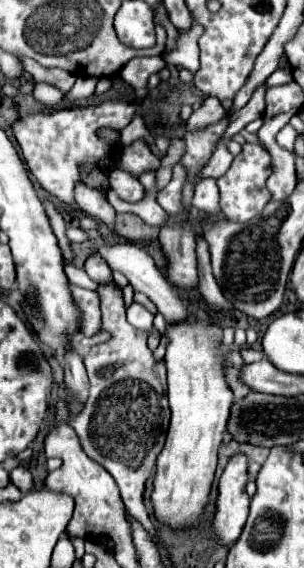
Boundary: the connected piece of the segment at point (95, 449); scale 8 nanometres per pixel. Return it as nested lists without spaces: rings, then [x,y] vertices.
[[[101,287],[97,293],[101,297],[103,331],[109,331],[111,339],[107,343],[99,343],[83,357],[91,381],[91,395],[83,411],[77,413],[77,417],[71,417],[63,401],[67,393],[61,393],[61,399],[57,401],[57,423],[65,421],[77,431],[83,451],[113,475],[119,485],[125,509],[155,539],[153,519],[143,505],[143,489],[165,443],[171,417],[165,395],[165,363],[155,361],[153,351],[147,347],[147,335],[139,333],[133,325],[127,323],[121,291],[113,291],[113,287]]]

